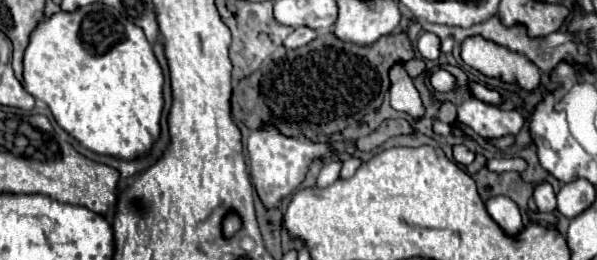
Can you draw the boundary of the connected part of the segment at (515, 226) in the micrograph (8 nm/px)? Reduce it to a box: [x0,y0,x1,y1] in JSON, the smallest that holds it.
[485,196,523,234]

